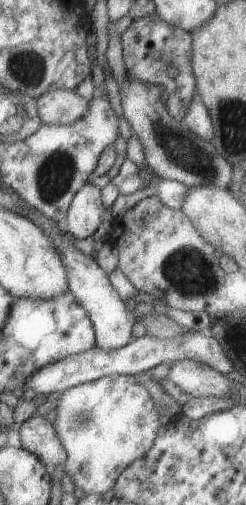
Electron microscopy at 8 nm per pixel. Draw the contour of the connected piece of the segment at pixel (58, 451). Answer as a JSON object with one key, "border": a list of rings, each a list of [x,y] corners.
{"border":[[[32,416],[19,427],[21,448],[32,453],[42,464],[57,465],[67,461],[56,431],[44,416]]]}

